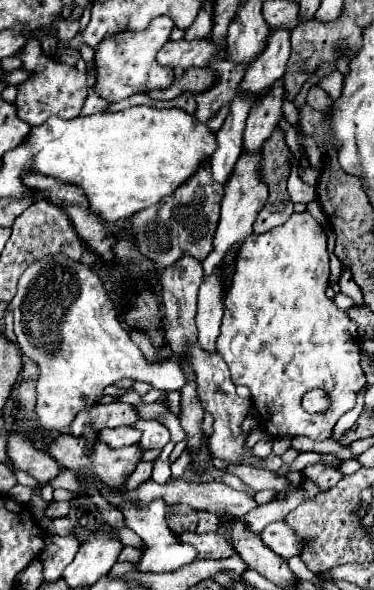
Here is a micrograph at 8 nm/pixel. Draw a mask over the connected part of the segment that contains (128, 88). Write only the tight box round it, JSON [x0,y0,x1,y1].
[95,17,175,101]

